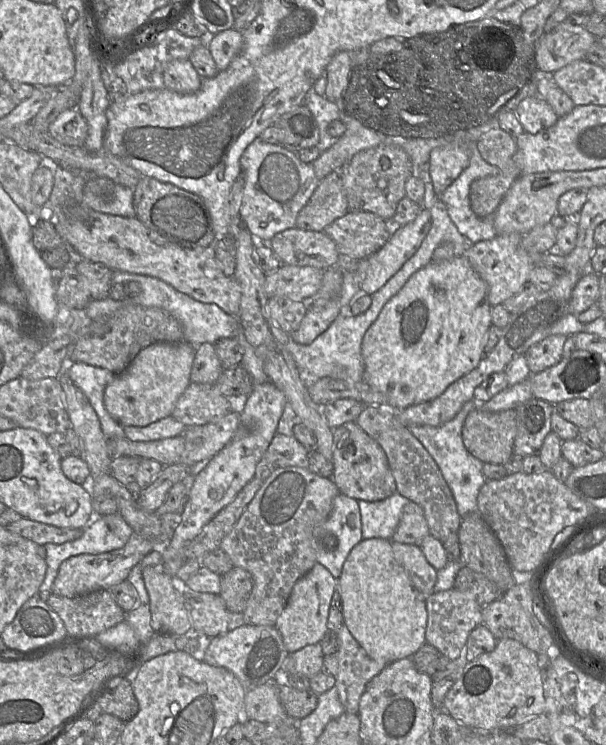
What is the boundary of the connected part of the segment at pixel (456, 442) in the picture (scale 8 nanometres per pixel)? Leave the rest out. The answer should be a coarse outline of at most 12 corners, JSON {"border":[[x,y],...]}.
{"border":[[470,400],[442,426],[408,427],[438,465],[458,513],[479,513],[484,463],[462,439]]}

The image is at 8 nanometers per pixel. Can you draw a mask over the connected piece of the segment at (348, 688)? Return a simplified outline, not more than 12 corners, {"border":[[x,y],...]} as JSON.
{"border":[[343,624],[335,686],[358,714],[367,683],[388,664],[373,660]]}

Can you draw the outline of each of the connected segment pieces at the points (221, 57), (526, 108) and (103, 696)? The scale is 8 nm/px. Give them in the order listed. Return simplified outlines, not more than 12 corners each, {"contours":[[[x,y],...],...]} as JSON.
{"contours":[[[241,31],[213,35],[209,50],[219,71],[241,52]],[[538,95],[524,98],[516,114],[536,134],[559,119]],[[131,679],[114,680],[97,696],[103,713],[123,722],[138,712]]]}

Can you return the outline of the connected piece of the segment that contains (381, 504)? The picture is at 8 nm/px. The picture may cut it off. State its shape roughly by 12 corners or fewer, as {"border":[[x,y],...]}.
{"border":[[398,492],[358,500],[362,539],[392,540],[403,507]]}

